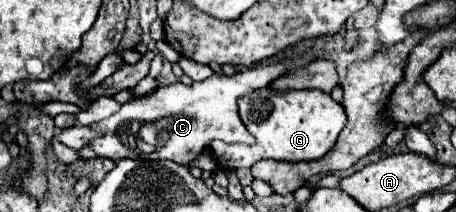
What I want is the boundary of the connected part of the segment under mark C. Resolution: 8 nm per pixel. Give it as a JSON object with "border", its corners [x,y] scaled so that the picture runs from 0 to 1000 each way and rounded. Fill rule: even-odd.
{"border":[[[669,259],[669,269],[629,278],[629,288],[603,297],[603,307],[546,316],[546,325],[515,344],[511,363],[463,354],[450,382],[423,392],[419,410],[410,410],[393,382],[379,401],[366,401],[366,410],[349,410],[318,458],[300,458],[300,467],[265,495],[265,514],[252,542],[243,542],[239,561],[200,580],[195,599],[204,618],[213,618],[217,646],[195,665],[195,693],[213,722],[213,741],[235,741],[248,759],[261,759],[274,741],[283,741],[283,750],[375,750],[393,778],[414,778],[471,656],[485,656],[498,675],[555,675],[559,646],[550,646],[550,627],[537,608],[533,571],[524,561],[520,467],[533,439],[546,439],[550,420],[586,410],[594,392],[594,373],[603,373],[607,354],[616,354],[643,316],[664,316],[678,288],[686,288],[686,278]],[[349,571],[353,571],[353,684],[340,693],[309,656],[309,599],[322,580],[331,590],[331,580],[349,580]]]}

